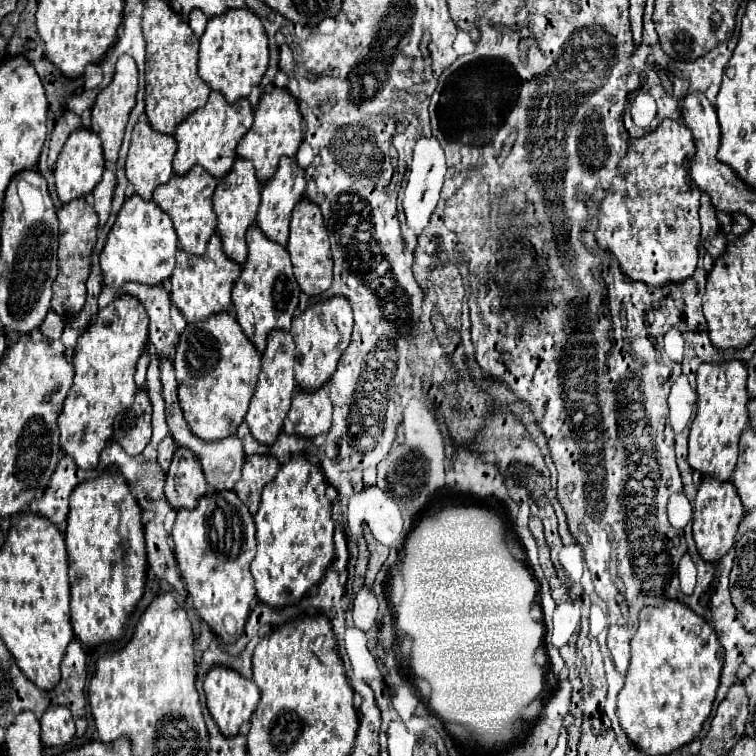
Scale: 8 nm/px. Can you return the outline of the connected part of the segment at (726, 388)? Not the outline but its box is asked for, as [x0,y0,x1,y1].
[688,362,750,482]

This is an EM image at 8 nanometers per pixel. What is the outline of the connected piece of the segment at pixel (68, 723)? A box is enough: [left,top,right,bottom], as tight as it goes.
[40,706,74,746]

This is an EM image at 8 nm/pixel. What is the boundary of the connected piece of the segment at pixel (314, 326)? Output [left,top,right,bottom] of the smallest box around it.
[292,296,352,390]

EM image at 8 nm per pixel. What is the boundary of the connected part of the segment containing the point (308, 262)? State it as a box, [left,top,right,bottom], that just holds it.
[286,200,332,296]

